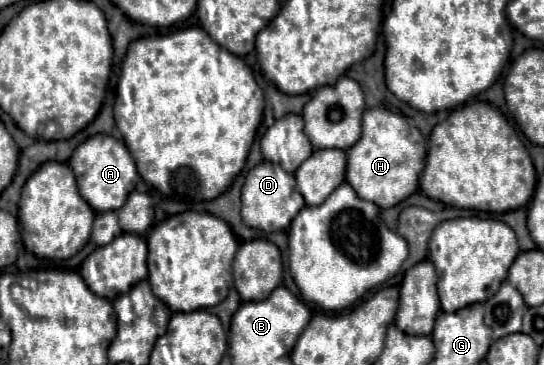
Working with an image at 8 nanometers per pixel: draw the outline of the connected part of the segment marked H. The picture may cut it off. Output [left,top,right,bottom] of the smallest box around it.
[347,108,427,208]

